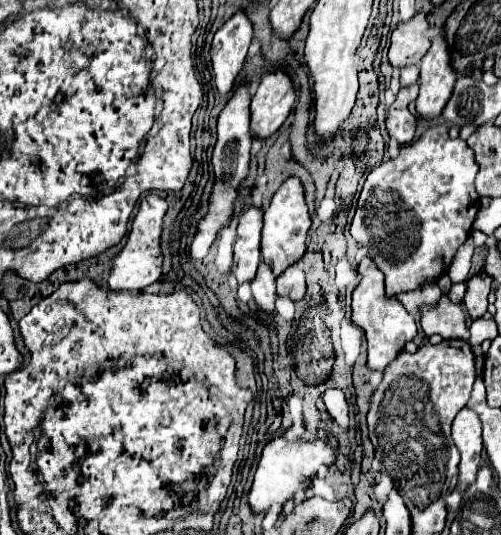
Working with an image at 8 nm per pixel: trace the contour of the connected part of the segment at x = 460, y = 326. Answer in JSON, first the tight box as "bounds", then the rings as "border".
{"bounds":[419,294,467,340],"border":[[[443,294],[437,304],[427,304],[419,308],[421,328],[427,336],[439,334],[443,340],[467,340],[467,314],[461,304],[451,302]]]}

